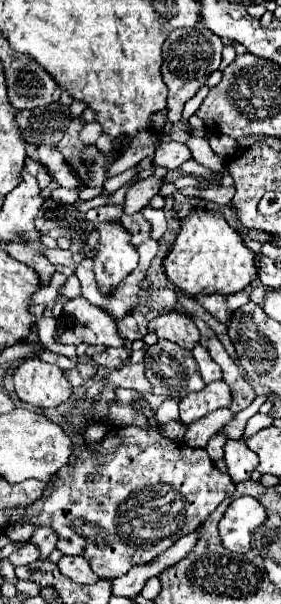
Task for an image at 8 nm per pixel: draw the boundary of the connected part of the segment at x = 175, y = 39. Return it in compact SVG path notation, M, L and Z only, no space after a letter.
M199 26L197 28L177 28L173 30L165 44L163 44L163 80L169 88L169 98L167 98L167 108L169 108L169 120L171 122L181 122L181 110L183 104L193 98L201 86L205 86L207 78L211 72L215 72L221 64L221 50L223 42L219 36L213 36L207 28Z

